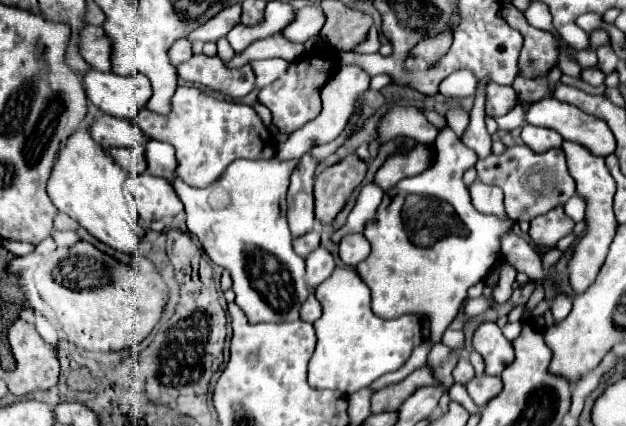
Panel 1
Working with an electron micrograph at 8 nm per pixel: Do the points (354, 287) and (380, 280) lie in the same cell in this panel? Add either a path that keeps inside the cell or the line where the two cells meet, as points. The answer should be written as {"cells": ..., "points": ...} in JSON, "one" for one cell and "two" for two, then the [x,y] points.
{"cells":"two","points":[[355,267],[355,271],[358,272],[360,278],[363,278],[363,281],[369,286],[372,312],[376,316],[391,319]]}

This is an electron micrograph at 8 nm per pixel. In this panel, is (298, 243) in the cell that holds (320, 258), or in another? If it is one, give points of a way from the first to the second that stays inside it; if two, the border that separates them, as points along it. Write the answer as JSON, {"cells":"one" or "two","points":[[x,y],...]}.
{"cells":"two","points":[[304,259],[307,259],[308,254],[311,254],[314,250],[316,250],[316,248],[319,248],[322,245]]}

